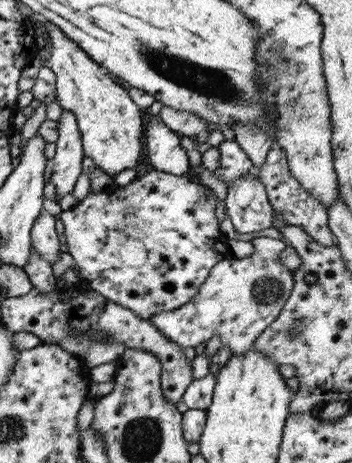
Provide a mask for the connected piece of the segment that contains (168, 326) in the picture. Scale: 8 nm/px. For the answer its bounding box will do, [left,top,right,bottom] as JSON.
[148,236,293,357]

